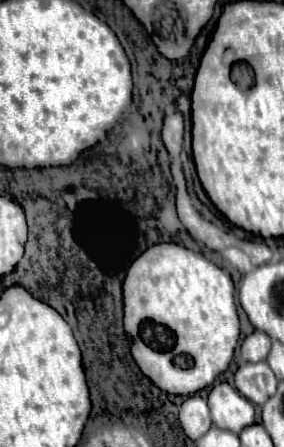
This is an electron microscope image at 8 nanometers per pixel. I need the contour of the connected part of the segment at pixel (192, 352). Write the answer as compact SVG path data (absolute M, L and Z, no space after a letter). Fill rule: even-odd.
M176 243L152 245L128 267L124 279L124 329L132 341L130 351L134 361L152 383L172 395L192 395L208 387L232 361L240 335L234 283L228 273L198 251Z

